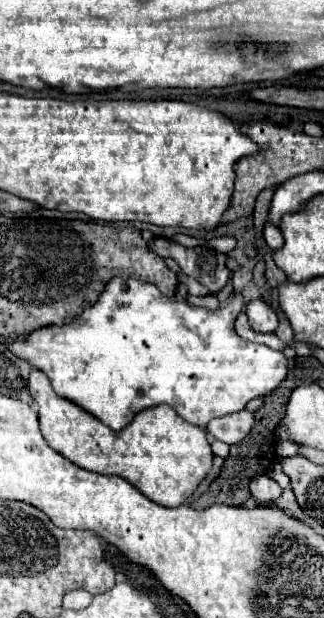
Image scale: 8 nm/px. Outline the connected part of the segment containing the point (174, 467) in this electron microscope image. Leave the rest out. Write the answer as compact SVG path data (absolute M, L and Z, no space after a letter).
M38 368L30 372L28 390L38 404L42 436L56 452L62 452L70 462L90 472L128 480L160 506L174 508L186 502L212 468L212 450L204 428L180 418L172 406L160 404L146 408L138 412L124 430L116 432L78 404L58 396L48 376Z

